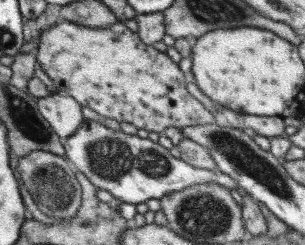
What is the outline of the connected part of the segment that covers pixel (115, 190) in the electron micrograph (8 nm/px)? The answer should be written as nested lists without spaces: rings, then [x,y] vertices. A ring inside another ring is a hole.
[[[85,120],[71,135],[62,140],[65,157],[73,164],[77,172],[96,188],[111,194],[113,199],[121,203],[137,205],[149,199],[161,197],[183,190],[183,188],[203,183],[215,183],[219,187],[235,188],[240,195],[243,191],[225,174],[215,174],[210,169],[189,166],[184,160],[174,158],[169,151],[158,143],[137,135],[125,134],[122,131],[113,131],[96,121]]]

